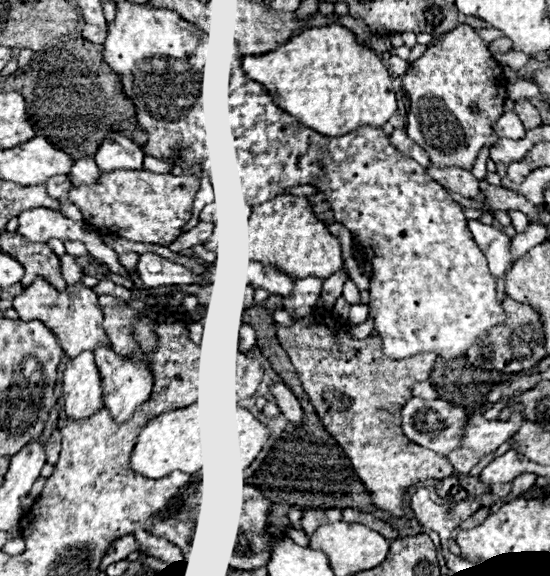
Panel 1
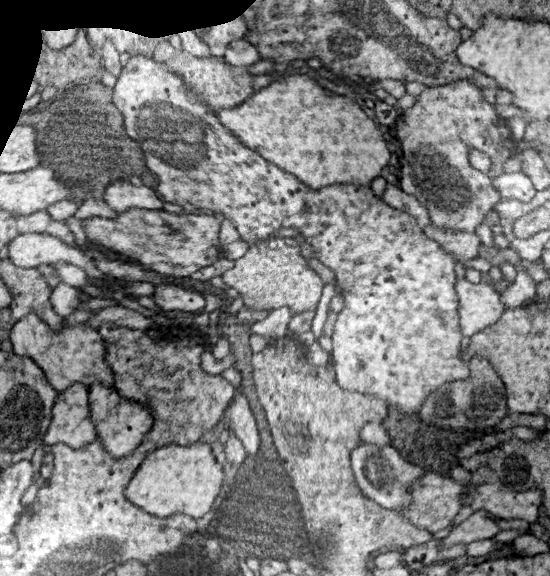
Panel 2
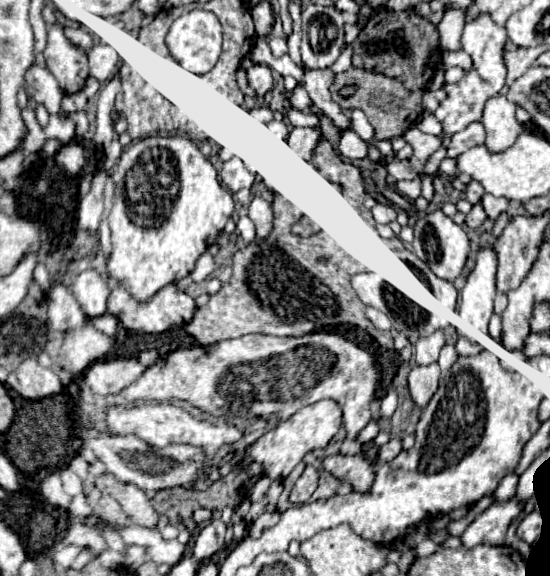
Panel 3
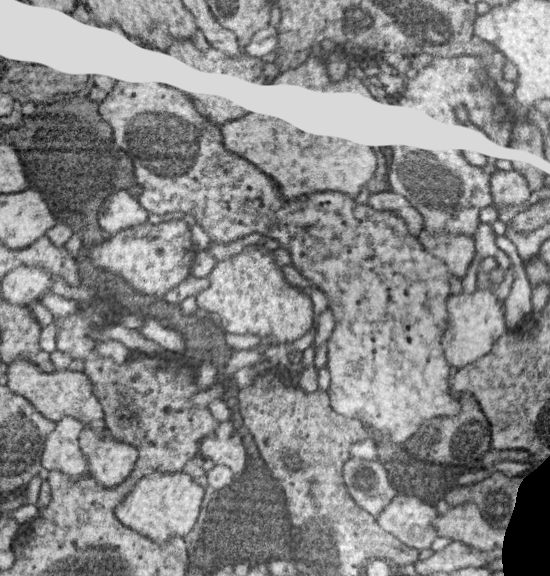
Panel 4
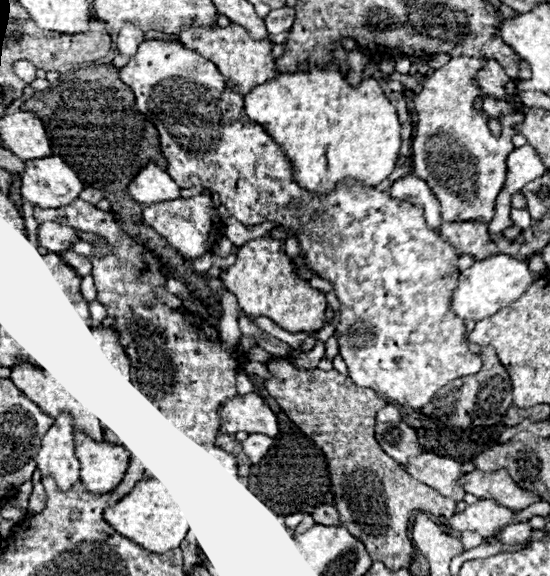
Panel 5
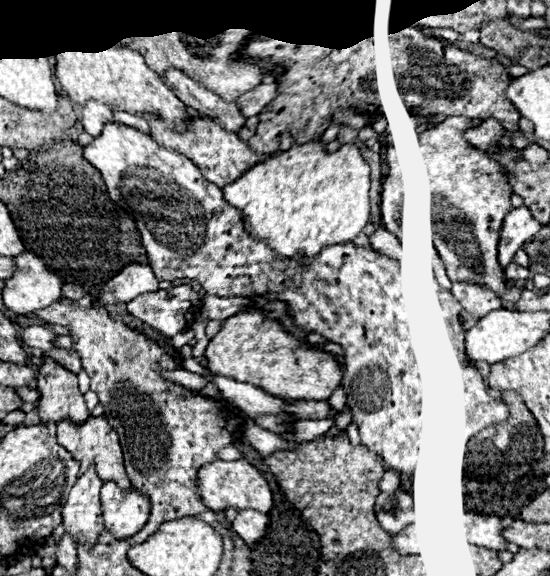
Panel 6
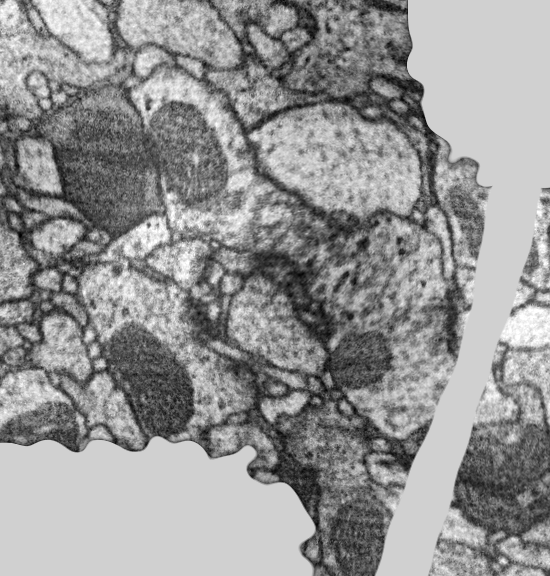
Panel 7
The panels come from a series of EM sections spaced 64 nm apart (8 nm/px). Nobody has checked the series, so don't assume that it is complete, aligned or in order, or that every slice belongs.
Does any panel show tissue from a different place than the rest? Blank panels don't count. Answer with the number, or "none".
3

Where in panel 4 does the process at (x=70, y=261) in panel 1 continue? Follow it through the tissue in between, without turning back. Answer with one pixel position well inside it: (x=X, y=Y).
(x=49, y=336)

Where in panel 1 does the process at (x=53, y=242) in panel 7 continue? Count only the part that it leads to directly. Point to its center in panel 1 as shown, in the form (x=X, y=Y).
(x=35, y=162)

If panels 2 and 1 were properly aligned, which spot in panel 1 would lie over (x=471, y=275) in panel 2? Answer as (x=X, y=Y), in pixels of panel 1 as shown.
(x=482, y=219)

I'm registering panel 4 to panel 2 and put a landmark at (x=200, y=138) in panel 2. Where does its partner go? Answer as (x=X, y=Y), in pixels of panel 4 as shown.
(x=196, y=141)

